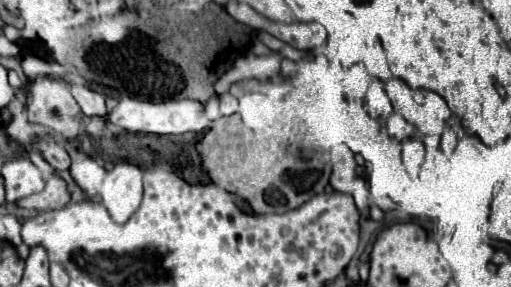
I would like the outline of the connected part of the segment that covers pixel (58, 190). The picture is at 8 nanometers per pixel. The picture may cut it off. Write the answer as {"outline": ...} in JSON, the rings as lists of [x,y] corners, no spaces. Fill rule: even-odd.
{"outline":[[[50,176],[46,178],[46,186],[42,192],[36,192],[28,198],[22,198],[18,200],[16,204],[20,208],[34,208],[34,210],[56,210],[56,208],[62,208],[70,202],[70,194],[66,190],[66,184],[64,180],[56,178],[56,176]]]}

